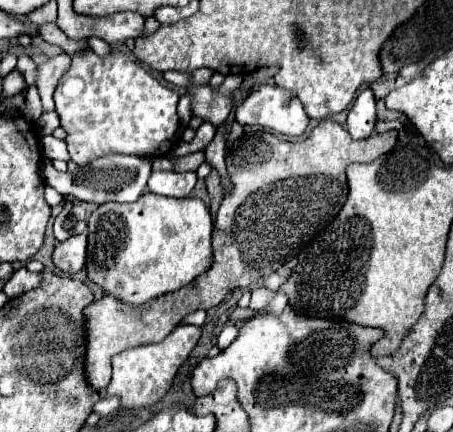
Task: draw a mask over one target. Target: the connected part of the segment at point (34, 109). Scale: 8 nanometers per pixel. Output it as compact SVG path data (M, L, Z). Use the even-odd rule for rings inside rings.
M28 87L26 91L26 109L24 109L24 117L32 123L36 123L42 115L42 101L40 101L40 95L38 95L38 89L36 87Z

